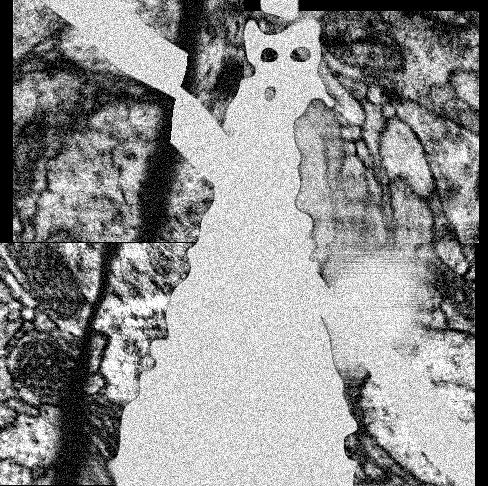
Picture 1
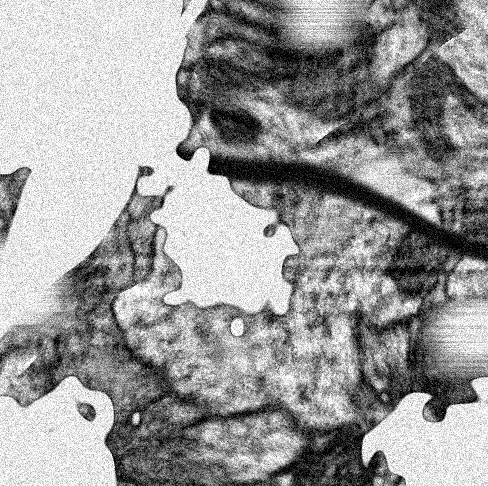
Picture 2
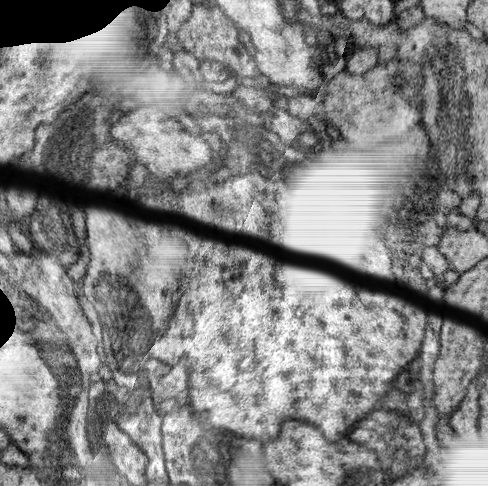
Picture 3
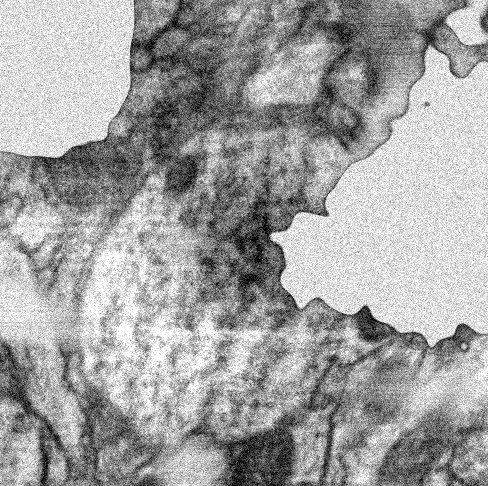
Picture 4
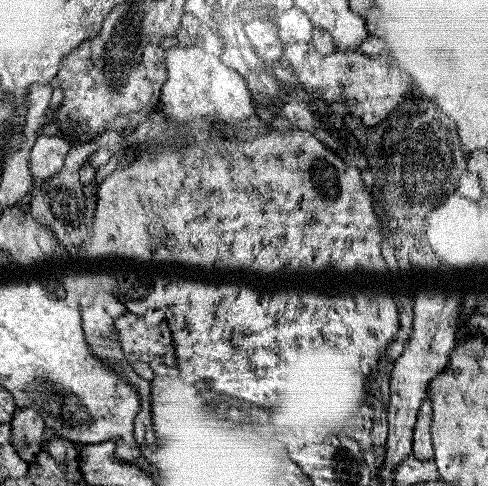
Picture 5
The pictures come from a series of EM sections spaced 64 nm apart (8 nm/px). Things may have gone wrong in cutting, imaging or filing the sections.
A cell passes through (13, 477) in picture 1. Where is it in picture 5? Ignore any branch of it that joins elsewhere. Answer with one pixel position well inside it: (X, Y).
(28, 427)

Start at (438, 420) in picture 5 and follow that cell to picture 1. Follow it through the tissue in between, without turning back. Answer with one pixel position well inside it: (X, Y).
(452, 382)

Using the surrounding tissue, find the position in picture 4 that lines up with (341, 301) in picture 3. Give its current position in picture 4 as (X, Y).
(151, 333)

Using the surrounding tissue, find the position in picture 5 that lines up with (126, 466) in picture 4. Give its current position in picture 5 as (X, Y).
(362, 436)

